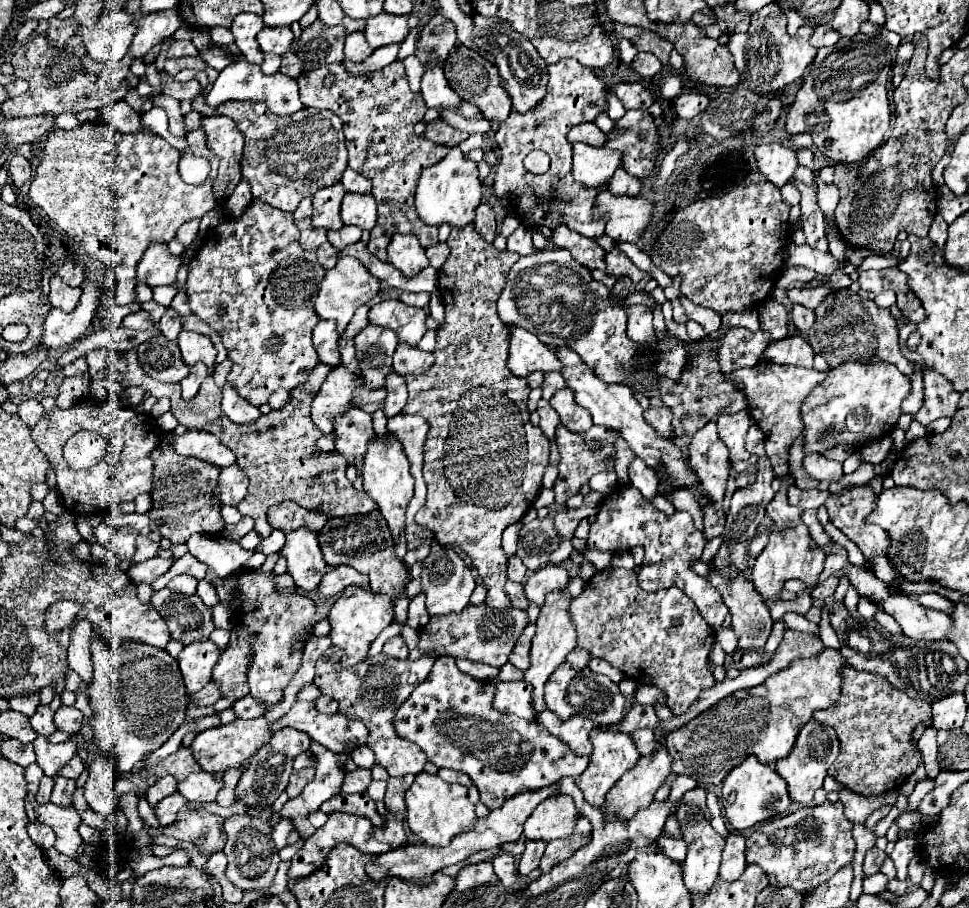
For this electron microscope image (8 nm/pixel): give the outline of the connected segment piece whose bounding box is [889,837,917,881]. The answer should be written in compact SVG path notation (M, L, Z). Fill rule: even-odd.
M899 839L895 843L895 849L893 853L889 855L895 863L895 869L897 869L897 879L899 881L905 881L907 879L907 865L909 861L915 857L917 853L917 839Z

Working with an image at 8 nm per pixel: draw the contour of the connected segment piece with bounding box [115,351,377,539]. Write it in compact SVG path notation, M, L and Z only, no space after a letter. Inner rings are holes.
M135 351L125 353L129 371L127 377L121 373L115 375L115 379L129 387L129 385L141 385L151 395L161 395L171 399L171 413L175 419L185 425L187 429L205 431L207 429L221 437L229 449L237 455L237 465L245 471L251 485L247 491L247 497L237 505L241 515L249 515L255 519L255 531L261 535L261 539L269 537L269 523L267 523L267 507L275 505L283 499L293 499L297 503L305 503L307 509L319 509L325 511L327 517L345 517L345 515L357 515L357 513L371 513L377 509L377 503L363 491L355 491L353 483L345 477L347 471L347 459L341 453L325 453L317 447L317 439L321 437L321 431L311 421L311 401L329 375L331 365L319 363L315 365L313 373L309 373L307 381L297 385L297 389L289 391L287 403L279 411L271 411L269 415L261 415L253 423L235 425L221 413L221 389L215 385L213 375L209 375L203 381L201 391L193 401L181 399L180 383L163 383L157 379L151 379L143 373L143 369L137 363ZM219 411L219 413L215 413Z

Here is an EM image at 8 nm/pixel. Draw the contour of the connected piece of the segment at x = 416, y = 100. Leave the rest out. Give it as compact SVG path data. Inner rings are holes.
M393 61L381 71L367 73L365 77L351 77L341 63L331 63L297 77L301 89L301 103L305 107L329 109L343 121L345 143L349 149L349 167L373 181L371 195L377 201L377 225L371 229L371 239L367 249L387 261L387 245L391 237L399 231L399 223L421 223L413 205L413 193L421 171L429 165L435 165L449 153L445 145L433 145L425 137L417 137L413 127L425 115L425 101L421 95L409 89L405 67L401 61ZM335 75L333 85L325 85L325 77Z

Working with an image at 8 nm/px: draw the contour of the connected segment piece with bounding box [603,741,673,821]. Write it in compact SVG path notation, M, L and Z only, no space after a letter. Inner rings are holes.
M657 741L653 753L647 755L647 757L639 757L639 761L635 763L635 767L629 769L629 771L621 777L621 781L615 783L615 787L609 791L609 795L607 795L607 805L605 805L603 813L605 813L605 815L617 815L619 819L627 821L627 819L633 817L639 809L649 807L651 801L653 801L653 797L655 797L655 793L657 793L657 789L659 789L661 785L665 785L667 777L673 773L673 771L671 771L671 763L673 763L673 759L669 757L669 751L665 749L665 743L663 743L663 741Z

